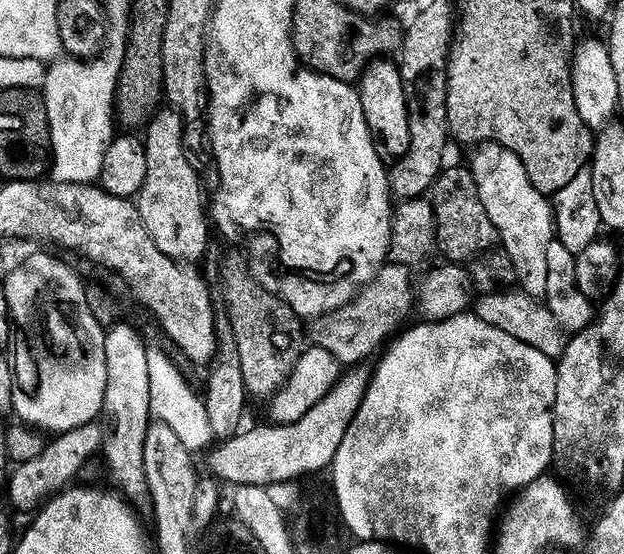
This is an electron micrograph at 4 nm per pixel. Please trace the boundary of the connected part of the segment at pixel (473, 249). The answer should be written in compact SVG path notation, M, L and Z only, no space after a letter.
M447 165L443 169L432 187L432 201L436 250L439 255L443 254L447 263L466 264L479 254L495 249L498 233L492 220L488 220L488 212L484 212L484 204L480 204L476 180L465 165Z

